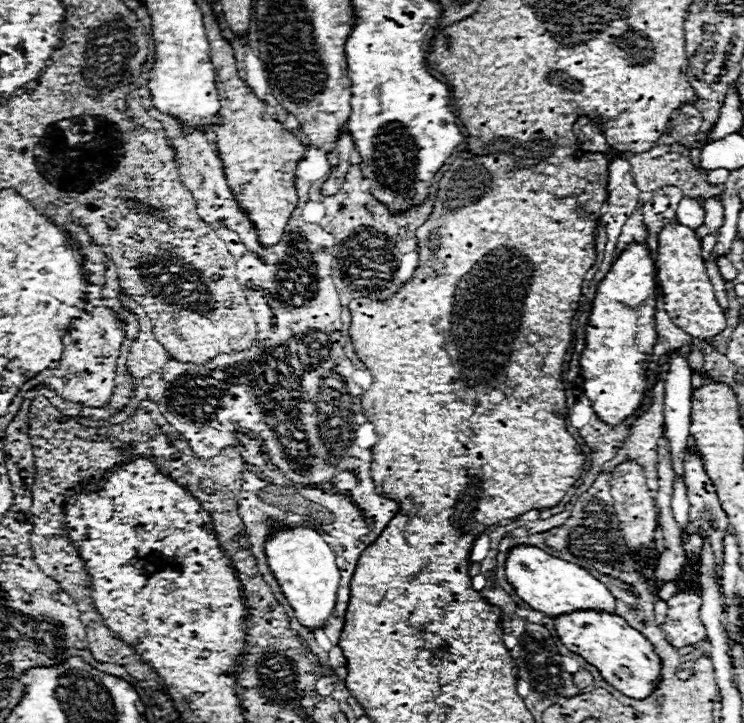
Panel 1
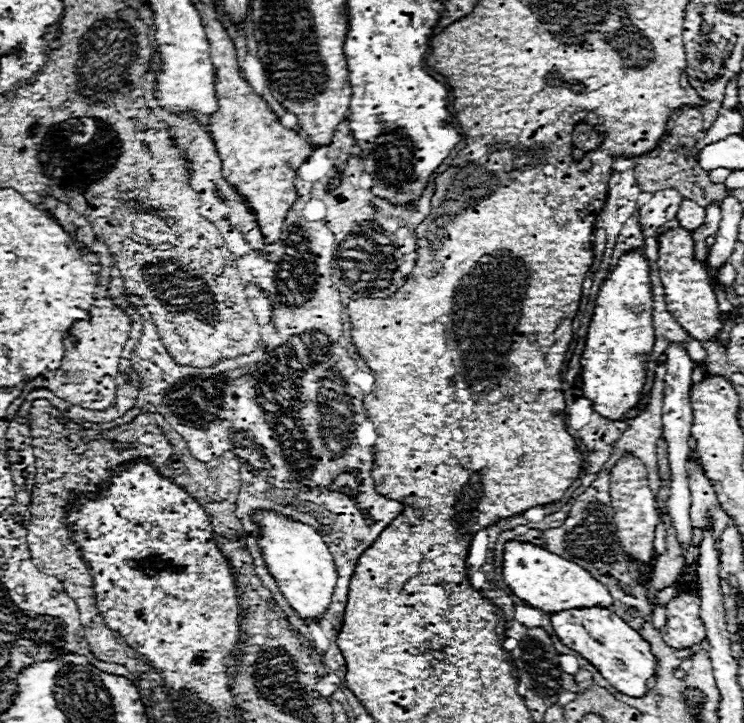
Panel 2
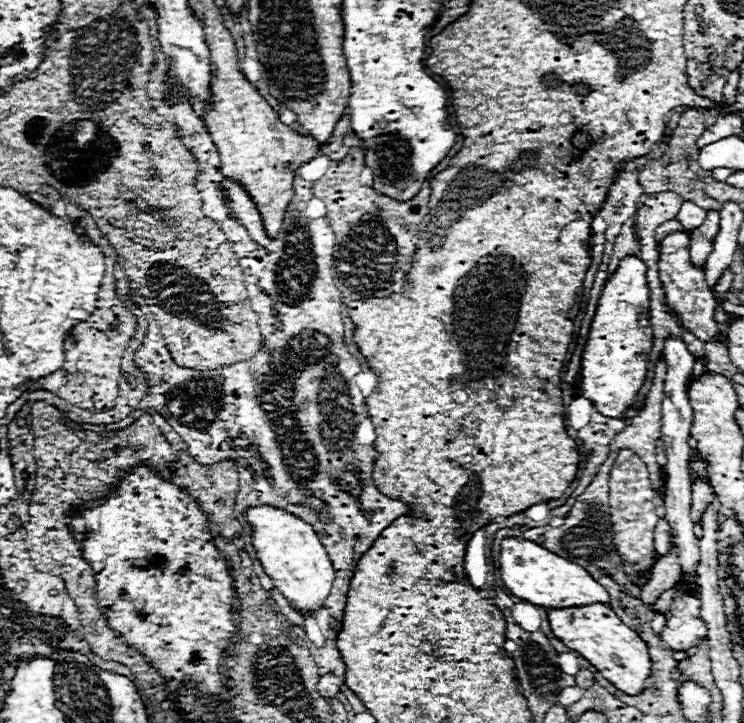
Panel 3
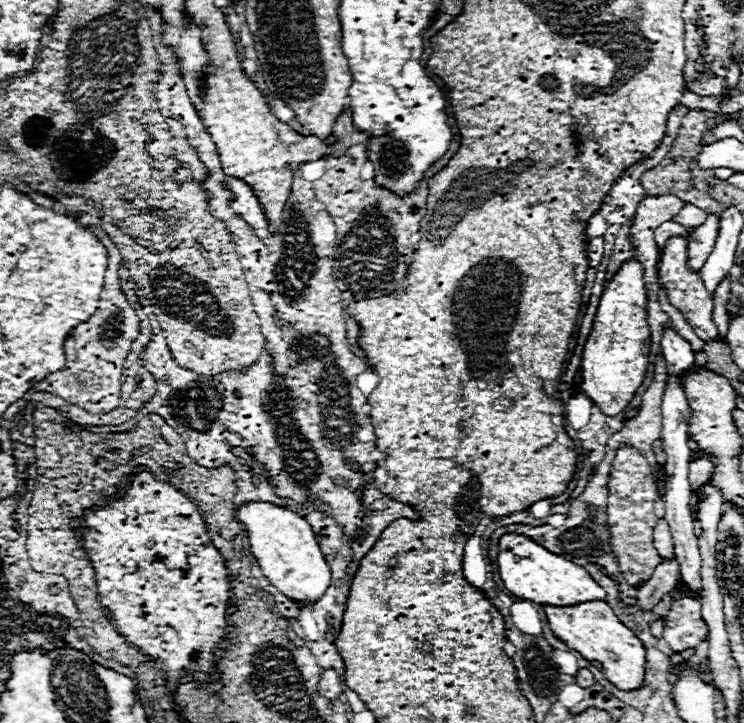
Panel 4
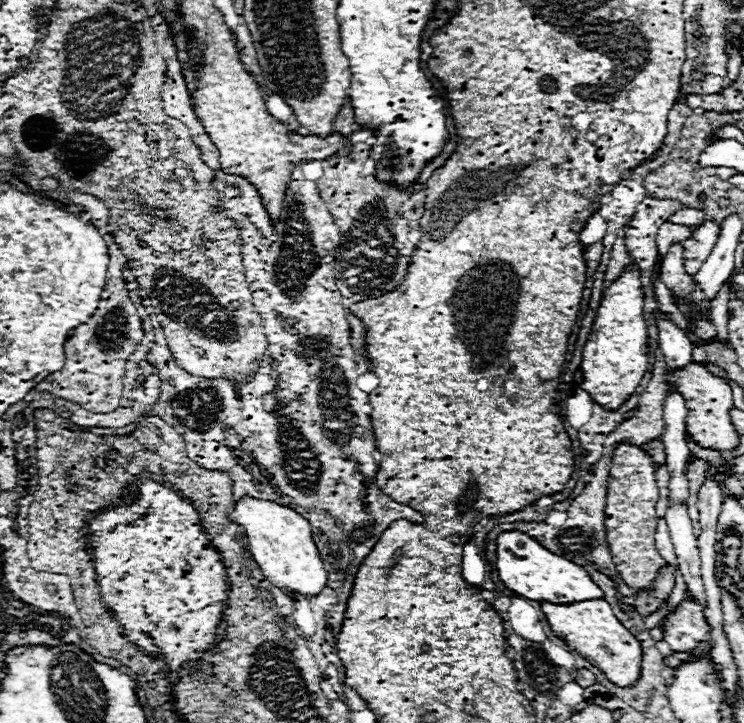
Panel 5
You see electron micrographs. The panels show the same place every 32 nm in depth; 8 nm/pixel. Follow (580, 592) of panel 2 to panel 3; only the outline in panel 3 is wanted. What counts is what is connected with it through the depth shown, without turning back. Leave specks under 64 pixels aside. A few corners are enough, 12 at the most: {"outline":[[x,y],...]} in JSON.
{"outline":[[504,538],[500,574],[518,598],[550,608],[610,604],[582,566]]}

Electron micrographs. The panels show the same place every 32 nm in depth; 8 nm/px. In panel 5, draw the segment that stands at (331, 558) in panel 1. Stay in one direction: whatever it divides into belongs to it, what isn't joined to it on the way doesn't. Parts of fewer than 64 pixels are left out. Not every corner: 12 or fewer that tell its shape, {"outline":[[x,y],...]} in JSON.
{"outline":[[242,498],[230,520],[286,594],[316,596],[328,572],[298,512]]}

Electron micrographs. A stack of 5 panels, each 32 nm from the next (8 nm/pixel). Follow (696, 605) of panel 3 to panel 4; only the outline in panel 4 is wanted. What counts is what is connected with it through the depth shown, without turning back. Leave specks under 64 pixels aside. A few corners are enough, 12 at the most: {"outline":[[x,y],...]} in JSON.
{"outline":[[692,596],[672,602],[662,638],[674,652],[708,638],[702,604]]}

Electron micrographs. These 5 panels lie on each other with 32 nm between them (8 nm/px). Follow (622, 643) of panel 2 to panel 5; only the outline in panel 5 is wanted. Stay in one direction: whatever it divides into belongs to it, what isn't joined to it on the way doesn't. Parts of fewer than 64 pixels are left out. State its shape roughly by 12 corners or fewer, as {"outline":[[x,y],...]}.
{"outline":[[606,600],[542,604],[552,632],[628,688],[642,646]]}

